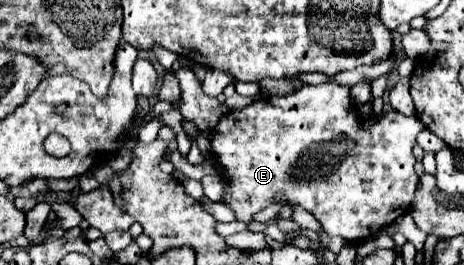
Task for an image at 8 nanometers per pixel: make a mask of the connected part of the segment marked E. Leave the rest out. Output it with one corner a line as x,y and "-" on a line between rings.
325,82
317,86
301,86
287,96
263,96
243,110
227,112
211,130
211,150
219,158
221,174
227,182
225,204
235,210
239,222
251,222
261,208
279,200
281,204
291,202
309,210
327,234
341,236
347,242
361,242
393,224
409,210
419,184
413,168
413,144
421,130
423,124
419,124
415,116
403,116
399,112
387,112
377,124
361,130
357,110
349,96
349,86

